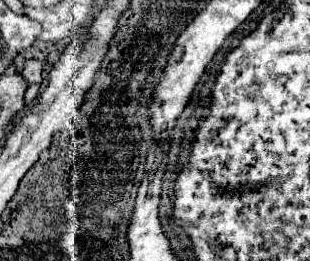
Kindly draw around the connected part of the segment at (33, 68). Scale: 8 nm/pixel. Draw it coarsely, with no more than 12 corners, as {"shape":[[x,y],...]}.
{"shape":[[26,59],[22,69],[28,85],[42,83],[42,63]]}

